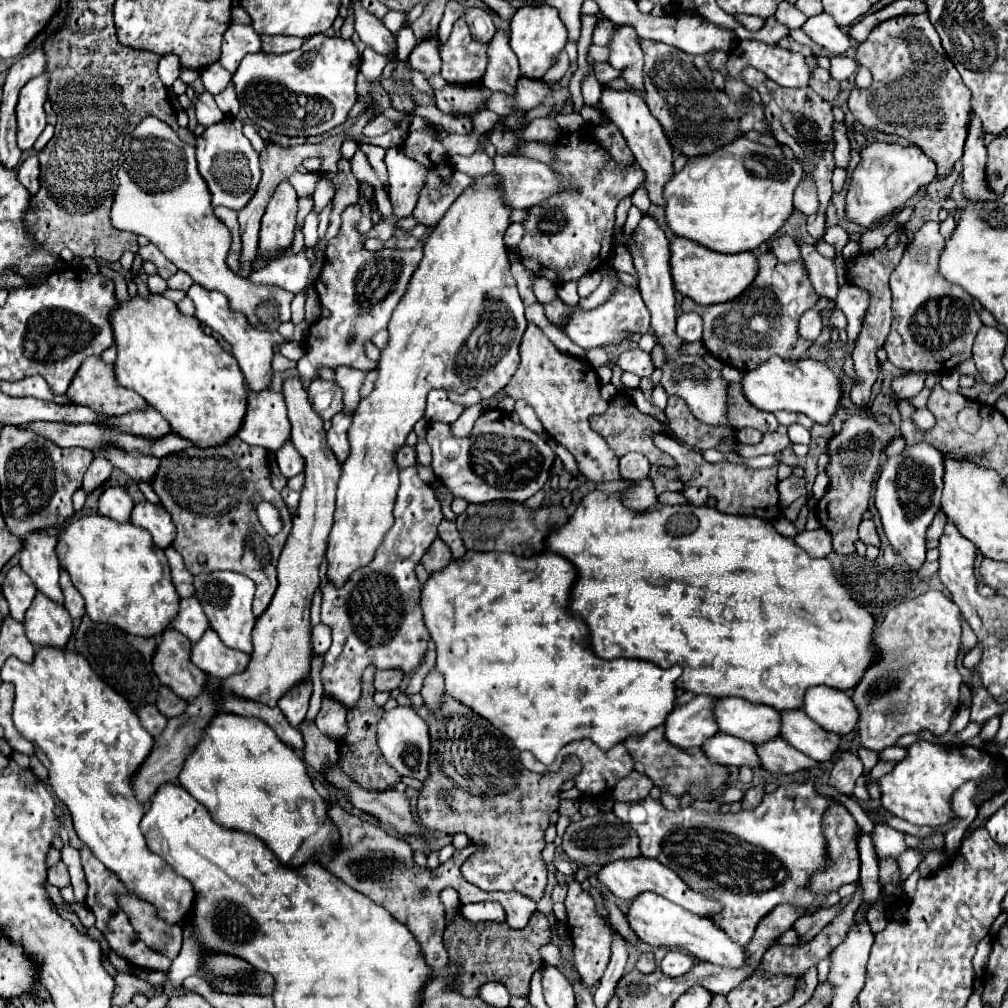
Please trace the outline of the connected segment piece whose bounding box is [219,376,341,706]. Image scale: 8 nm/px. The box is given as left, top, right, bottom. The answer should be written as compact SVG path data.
M287 378L283 382L283 396L289 410L291 420L291 442L305 458L305 488L301 492L299 508L293 516L293 528L287 538L287 544L281 552L277 576L279 588L263 612L257 618L257 626L253 630L253 656L251 666L243 674L219 680L221 694L233 694L239 698L255 700L267 706L275 706L277 700L287 692L289 686L299 684L309 676L313 648L311 648L311 622L309 622L309 606L315 588L319 586L319 564L325 556L327 536L333 526L335 512L335 488L341 474L339 462L329 452L325 440L323 418L311 408L307 388L301 378Z

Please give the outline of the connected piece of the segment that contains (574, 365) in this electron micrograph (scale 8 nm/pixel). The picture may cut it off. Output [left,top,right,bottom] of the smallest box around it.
[505,324,621,482]

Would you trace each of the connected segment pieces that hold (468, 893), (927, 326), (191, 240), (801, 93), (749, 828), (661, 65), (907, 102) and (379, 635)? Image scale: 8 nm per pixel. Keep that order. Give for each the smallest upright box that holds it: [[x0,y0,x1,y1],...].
[[321,806,537,974],[883,222,983,372],[111,118,291,328],[741,68,835,240],[613,782,839,946],[641,40,741,156],[849,14,971,178],[321,466,443,708]]

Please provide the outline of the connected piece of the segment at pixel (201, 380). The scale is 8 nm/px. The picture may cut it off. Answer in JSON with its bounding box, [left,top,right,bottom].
[111,294,247,448]

